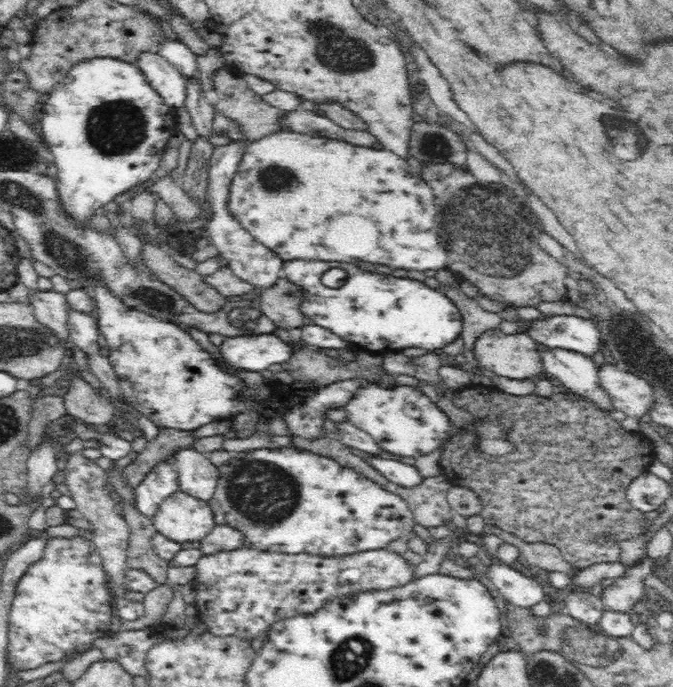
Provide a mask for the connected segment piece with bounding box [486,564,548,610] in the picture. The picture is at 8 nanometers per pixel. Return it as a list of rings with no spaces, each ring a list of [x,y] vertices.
[[[490,564],[486,566],[486,576],[498,588],[502,598],[514,608],[532,610],[542,600],[548,600],[548,588],[536,580],[512,570],[508,564]]]

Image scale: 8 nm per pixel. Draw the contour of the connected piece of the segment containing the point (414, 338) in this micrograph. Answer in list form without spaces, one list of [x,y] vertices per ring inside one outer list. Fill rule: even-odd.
[[[286,262],[282,274],[308,292],[302,312],[310,318],[312,324],[332,330],[360,350],[374,354],[400,352],[406,348],[436,352],[444,350],[462,336],[462,316],[458,308],[442,290],[428,288],[422,282],[370,274],[356,268],[354,264],[340,262]],[[332,266],[344,268],[348,274],[346,284],[336,290],[326,288],[320,282],[322,274]]]

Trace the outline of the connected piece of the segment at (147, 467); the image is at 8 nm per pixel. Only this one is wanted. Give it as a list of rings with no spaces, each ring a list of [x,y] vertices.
[[[160,428],[158,440],[148,442],[146,448],[138,454],[138,458],[126,468],[126,472],[122,470],[122,478],[124,482],[134,482],[138,484],[158,462],[162,460],[170,460],[174,458],[174,454],[180,448],[194,448],[194,442],[198,438],[192,436],[192,432],[180,432],[180,430],[164,430]]]

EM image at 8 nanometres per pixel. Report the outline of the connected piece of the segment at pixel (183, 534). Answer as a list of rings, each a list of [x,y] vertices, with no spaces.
[[[176,492],[170,498],[164,500],[164,504],[160,506],[158,514],[152,518],[154,526],[158,530],[158,534],[164,534],[166,538],[174,540],[174,542],[202,542],[208,534],[212,534],[212,530],[218,526],[214,524],[214,514],[208,506],[208,502],[204,500],[196,500],[184,492]]]

